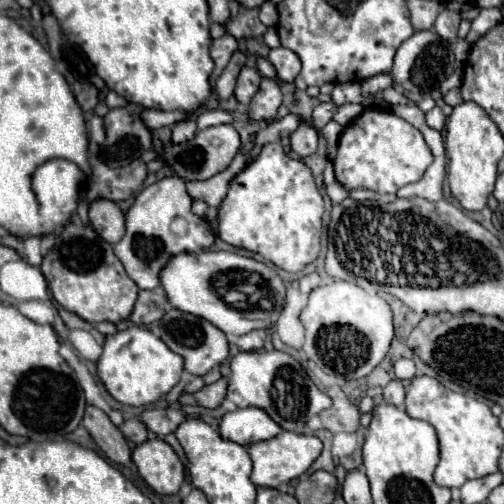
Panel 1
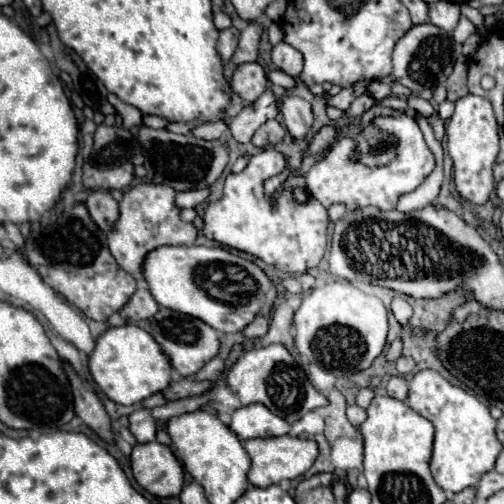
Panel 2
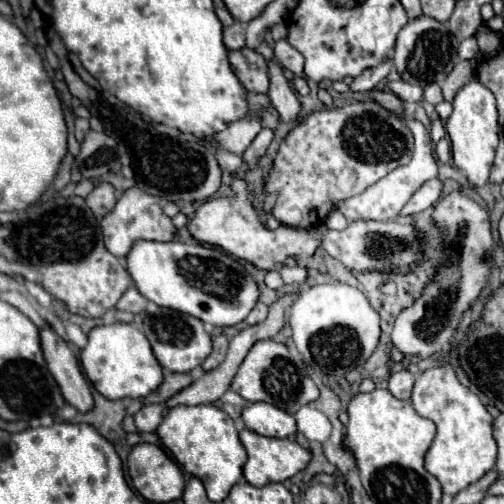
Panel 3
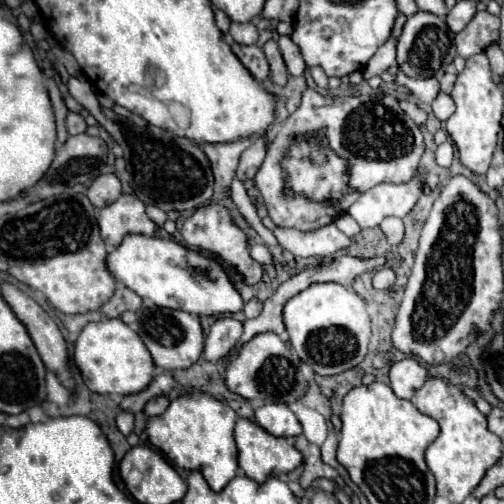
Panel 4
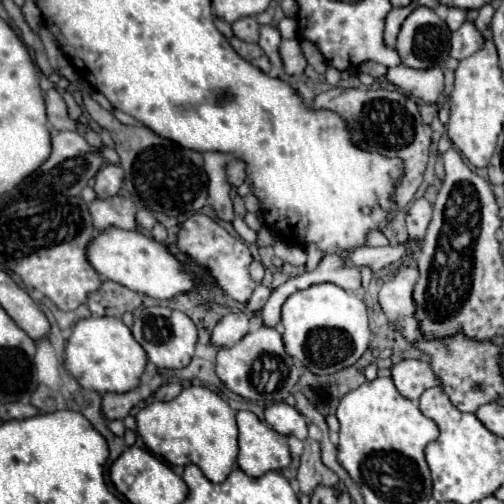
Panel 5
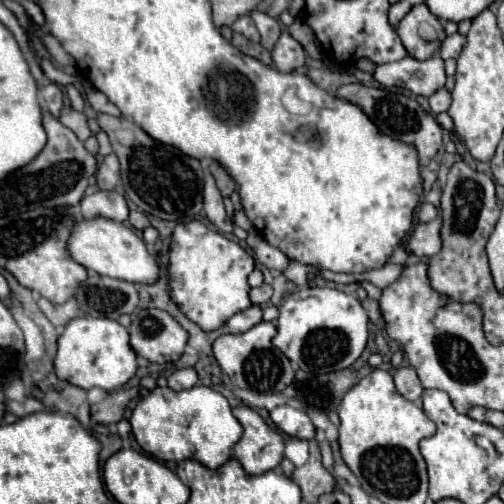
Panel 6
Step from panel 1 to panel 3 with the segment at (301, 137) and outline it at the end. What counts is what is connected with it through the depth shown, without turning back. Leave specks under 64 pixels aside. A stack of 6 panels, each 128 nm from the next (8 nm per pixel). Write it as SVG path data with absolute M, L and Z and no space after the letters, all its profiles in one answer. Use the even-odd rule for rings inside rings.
M276 58L268 60L268 70L270 70L268 96L270 96L272 104L276 106L282 120L296 120L300 116L300 102Z

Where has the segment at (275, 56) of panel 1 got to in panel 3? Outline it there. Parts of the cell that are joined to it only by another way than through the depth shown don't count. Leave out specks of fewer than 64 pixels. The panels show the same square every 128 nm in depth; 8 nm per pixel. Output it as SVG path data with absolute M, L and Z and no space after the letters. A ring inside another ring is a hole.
M286 40L276 42L274 56L282 64L282 68L290 70L294 76L302 76L302 72L304 72L304 56L296 48L292 48Z

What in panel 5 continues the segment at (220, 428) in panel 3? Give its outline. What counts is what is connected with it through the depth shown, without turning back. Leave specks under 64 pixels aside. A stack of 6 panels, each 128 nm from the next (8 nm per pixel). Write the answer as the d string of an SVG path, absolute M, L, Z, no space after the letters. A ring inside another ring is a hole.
M188 386L174 400L154 400L136 414L138 434L144 444L172 466L196 464L212 482L222 482L238 454L238 426L234 410L214 390L206 386Z

